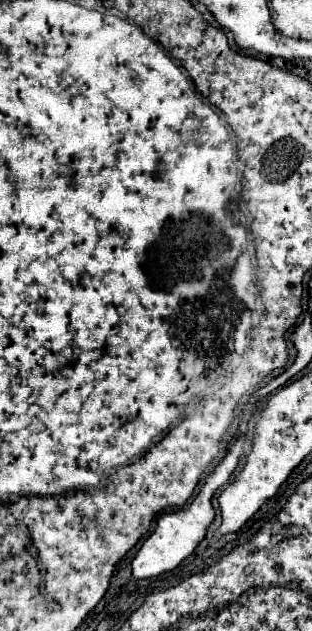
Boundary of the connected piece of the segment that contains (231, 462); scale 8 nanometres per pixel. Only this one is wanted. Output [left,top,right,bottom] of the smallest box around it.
[133,438,245,579]

